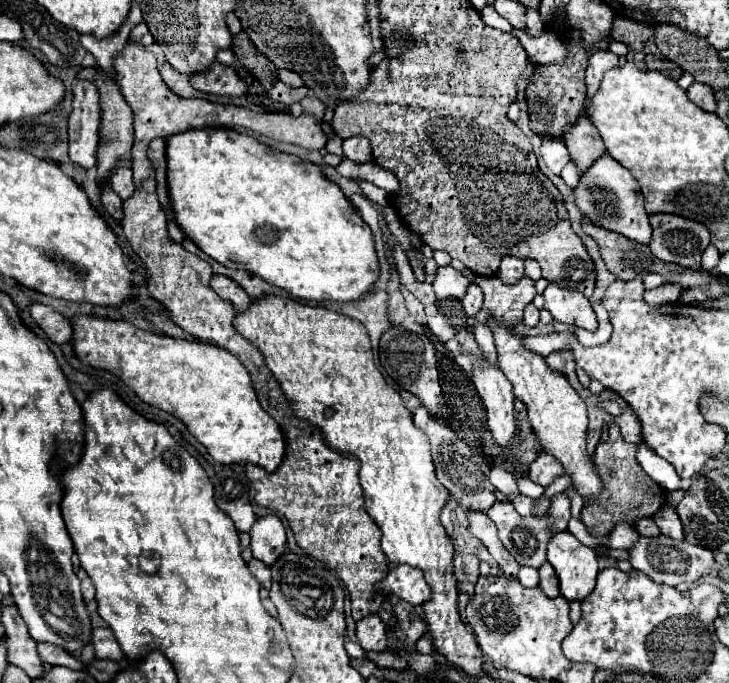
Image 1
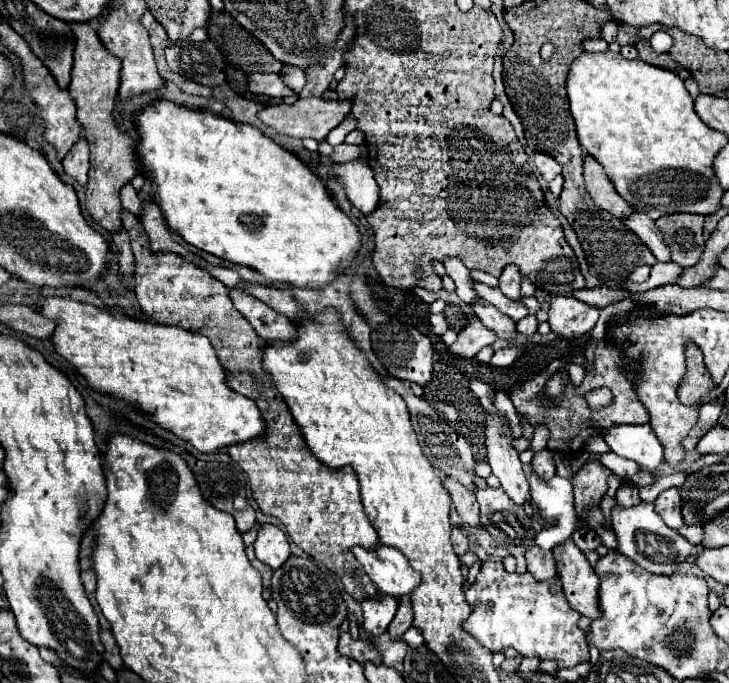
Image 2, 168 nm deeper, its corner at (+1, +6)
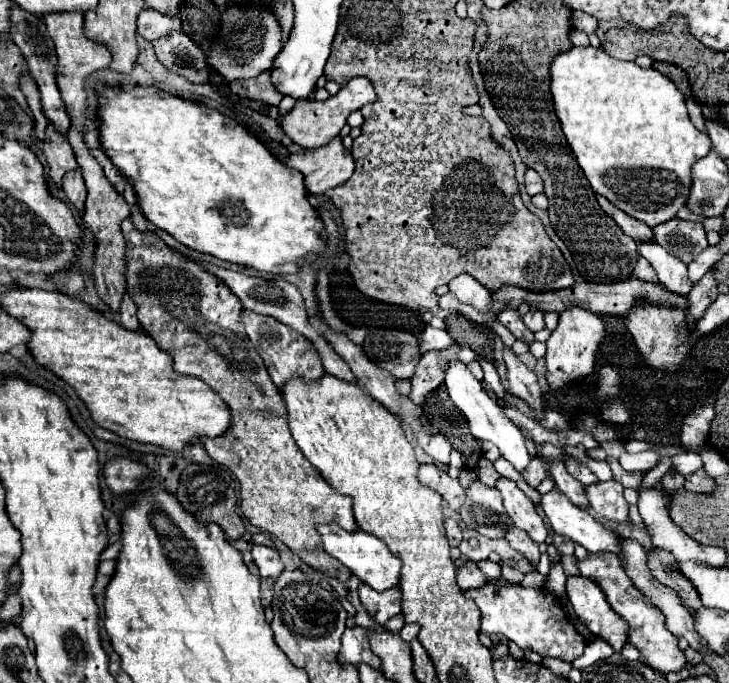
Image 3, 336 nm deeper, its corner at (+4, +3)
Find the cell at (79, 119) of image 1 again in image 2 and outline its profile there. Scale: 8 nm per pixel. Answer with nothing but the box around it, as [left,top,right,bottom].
[62,136,90,186]

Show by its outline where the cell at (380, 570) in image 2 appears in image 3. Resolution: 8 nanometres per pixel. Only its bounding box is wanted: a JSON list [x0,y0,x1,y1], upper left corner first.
[317,523,401,591]

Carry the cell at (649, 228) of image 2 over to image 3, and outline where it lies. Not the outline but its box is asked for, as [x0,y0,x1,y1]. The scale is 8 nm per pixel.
[639,243,693,297]

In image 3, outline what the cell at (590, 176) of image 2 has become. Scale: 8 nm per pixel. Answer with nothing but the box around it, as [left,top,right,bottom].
[597,195,655,243]

